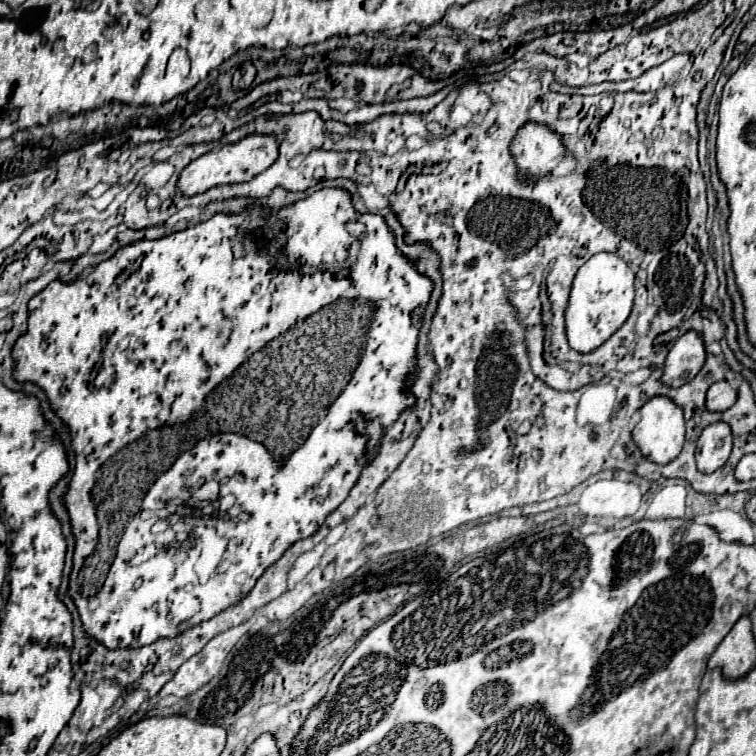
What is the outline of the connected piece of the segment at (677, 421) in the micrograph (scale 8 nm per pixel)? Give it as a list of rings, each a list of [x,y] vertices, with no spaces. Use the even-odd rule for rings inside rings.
[[[656,395],[656,397],[648,399],[640,407],[640,421],[632,429],[632,439],[640,447],[640,451],[646,459],[650,459],[658,465],[670,463],[672,459],[678,457],[678,453],[682,451],[682,445],[684,445],[684,415],[682,415],[682,409],[670,397],[664,397],[664,395]]]

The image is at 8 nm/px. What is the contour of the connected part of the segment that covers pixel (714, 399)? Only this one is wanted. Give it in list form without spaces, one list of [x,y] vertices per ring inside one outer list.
[[[724,379],[724,381],[714,383],[714,385],[708,389],[706,407],[708,407],[710,411],[726,411],[726,409],[730,409],[730,407],[736,403],[736,397],[738,397],[738,393],[736,393],[734,387]]]

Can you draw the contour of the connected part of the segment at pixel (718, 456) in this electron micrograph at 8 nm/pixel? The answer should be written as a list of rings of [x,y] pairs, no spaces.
[[[724,421],[708,425],[700,439],[698,439],[698,451],[696,461],[700,461],[698,469],[704,473],[712,473],[720,469],[732,451],[732,431]]]

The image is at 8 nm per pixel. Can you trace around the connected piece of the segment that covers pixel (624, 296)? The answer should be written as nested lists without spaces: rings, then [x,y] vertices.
[[[614,253],[592,255],[578,269],[572,281],[572,301],[578,297],[584,297],[586,301],[586,307],[580,307],[586,309],[586,325],[574,325],[572,321],[572,333],[568,333],[568,343],[578,353],[590,353],[604,345],[628,319],[634,301],[634,271],[622,257]]]

